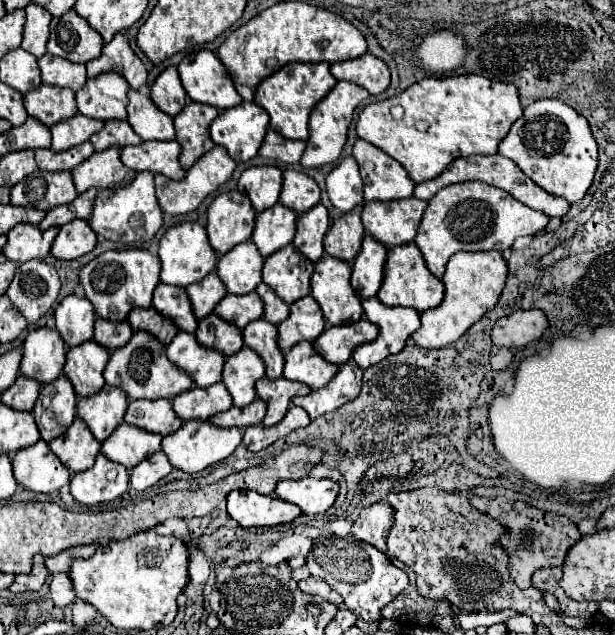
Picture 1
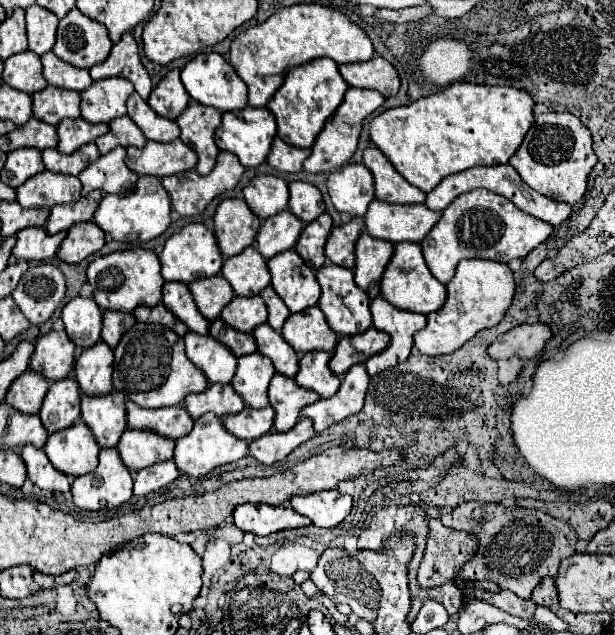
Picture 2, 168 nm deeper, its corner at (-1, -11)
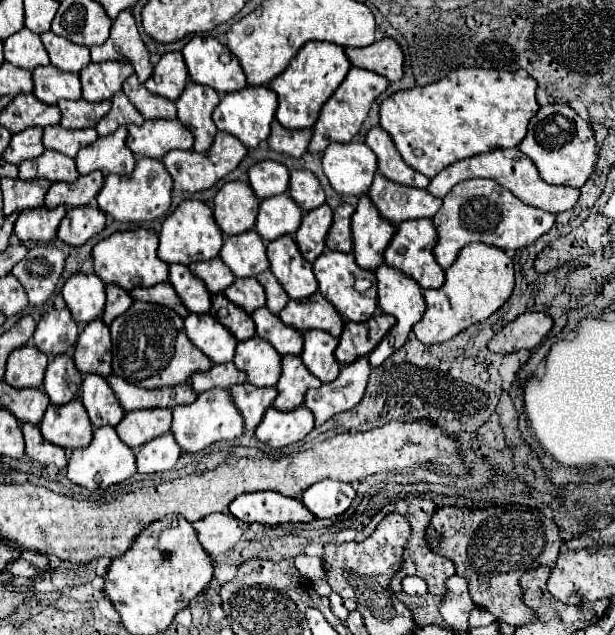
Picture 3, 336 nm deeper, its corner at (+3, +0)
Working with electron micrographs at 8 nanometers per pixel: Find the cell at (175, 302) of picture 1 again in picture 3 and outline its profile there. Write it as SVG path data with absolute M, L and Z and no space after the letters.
M169 265L169 283L175 287L183 305L193 313L209 313L211 293L205 283L197 279L187 265Z

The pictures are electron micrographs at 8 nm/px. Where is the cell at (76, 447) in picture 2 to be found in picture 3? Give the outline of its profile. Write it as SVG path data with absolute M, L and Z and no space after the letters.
M73 399L65 405L49 405L39 429L45 439L65 449L89 445L93 437L93 425L81 405L81 399Z

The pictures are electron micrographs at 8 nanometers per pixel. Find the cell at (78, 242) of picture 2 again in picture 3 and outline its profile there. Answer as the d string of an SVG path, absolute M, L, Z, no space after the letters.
M93 205L85 207L73 207L67 209L57 237L69 245L83 245L87 243L93 235L101 233L105 227L105 213Z

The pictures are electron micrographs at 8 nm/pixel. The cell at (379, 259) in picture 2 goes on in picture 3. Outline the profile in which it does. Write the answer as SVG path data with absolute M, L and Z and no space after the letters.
M367 193L359 197L359 205L351 217L351 231L357 265L365 269L375 269L381 265L383 253L395 235L395 227L377 213L377 207L367 197Z

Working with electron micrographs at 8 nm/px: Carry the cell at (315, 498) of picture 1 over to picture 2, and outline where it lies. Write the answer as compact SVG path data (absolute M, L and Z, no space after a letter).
M323 490L305 496L293 496L289 506L295 512L307 516L315 526L331 528L343 522L351 512L351 496L337 490Z

